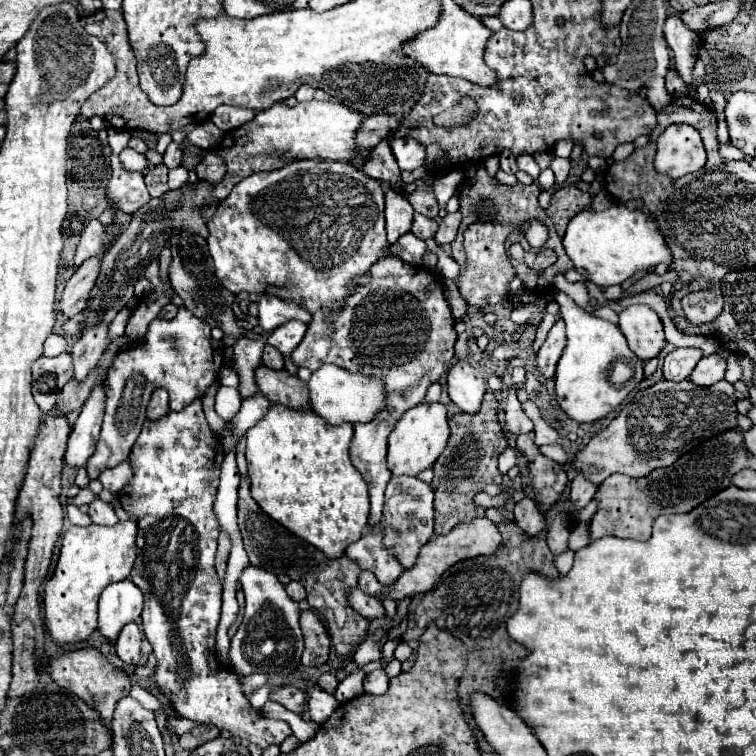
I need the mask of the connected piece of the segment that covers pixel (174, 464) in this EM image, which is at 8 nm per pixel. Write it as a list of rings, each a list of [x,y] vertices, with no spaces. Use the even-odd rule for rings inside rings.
[[[196,399],[182,411],[168,411],[160,421],[146,421],[128,459],[134,467],[134,477],[118,493],[118,499],[122,507],[138,521],[138,559],[132,567],[130,579],[144,593],[142,631],[156,657],[154,677],[160,693],[184,719],[216,725],[218,729],[228,731],[232,737],[248,739],[260,747],[280,745],[288,735],[292,735],[288,723],[266,719],[262,713],[254,711],[242,693],[236,673],[216,661],[216,627],[220,619],[222,585],[214,569],[218,525],[212,513],[212,503],[218,489],[218,463],[222,463],[222,445],[204,419],[202,403]],[[172,683],[178,685],[178,691],[172,689]]]

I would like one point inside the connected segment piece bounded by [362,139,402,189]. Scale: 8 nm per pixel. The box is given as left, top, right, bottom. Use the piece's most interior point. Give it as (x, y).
(381, 165)

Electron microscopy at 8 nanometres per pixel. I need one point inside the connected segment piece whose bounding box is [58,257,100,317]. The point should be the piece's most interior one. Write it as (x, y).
(73, 298)

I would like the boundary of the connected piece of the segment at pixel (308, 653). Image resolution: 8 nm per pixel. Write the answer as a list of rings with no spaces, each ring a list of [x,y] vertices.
[[[306,609],[300,613],[300,629],[305,645],[300,664],[304,667],[320,667],[328,661],[330,653],[330,637],[326,635],[326,627],[316,613]]]

